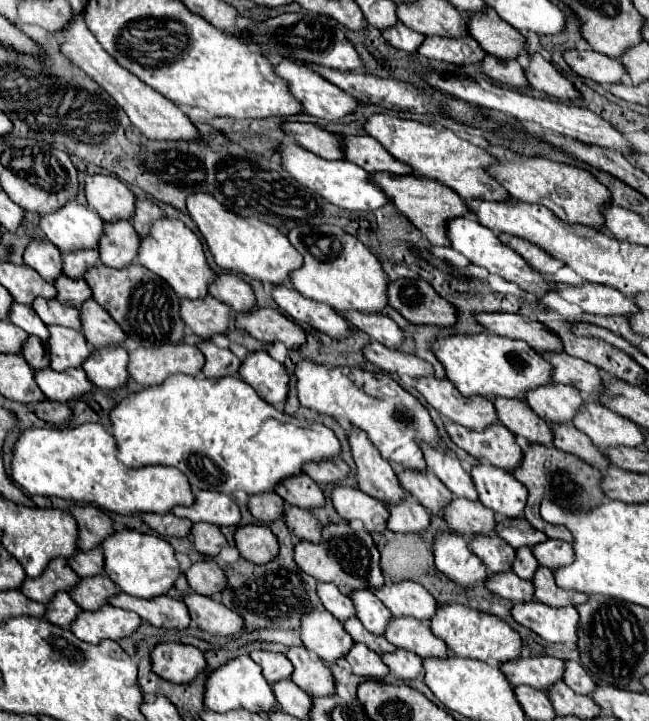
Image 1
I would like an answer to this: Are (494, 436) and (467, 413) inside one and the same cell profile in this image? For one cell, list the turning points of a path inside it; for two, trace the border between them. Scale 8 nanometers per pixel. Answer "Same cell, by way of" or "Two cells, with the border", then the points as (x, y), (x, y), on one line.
Two cells, with the border (447, 421), (468, 427), (476, 432), (484, 431), (500, 422)

